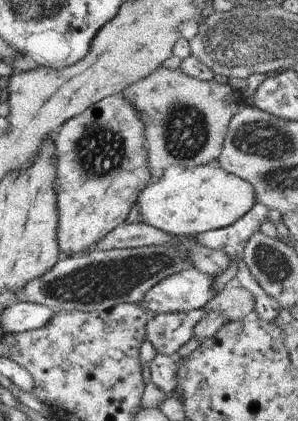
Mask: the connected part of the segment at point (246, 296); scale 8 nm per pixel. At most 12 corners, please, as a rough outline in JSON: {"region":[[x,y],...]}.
{"region":[[244,287],[223,288],[204,305],[230,322],[250,316],[255,298]]}

